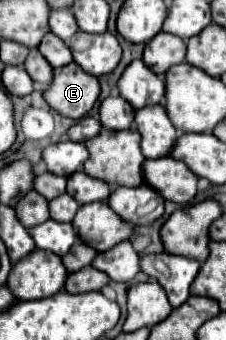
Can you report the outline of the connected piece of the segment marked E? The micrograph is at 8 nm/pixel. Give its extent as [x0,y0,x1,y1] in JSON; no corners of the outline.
[43,62,101,120]

